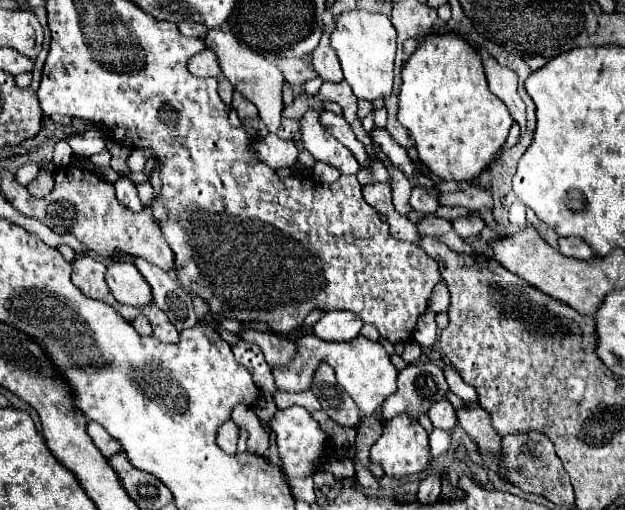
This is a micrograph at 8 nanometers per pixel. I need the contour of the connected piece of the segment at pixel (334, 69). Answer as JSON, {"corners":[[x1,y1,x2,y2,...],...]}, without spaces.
{"corners":[[326,26,324,28,324,34,322,34,322,40,318,44,318,48,312,52,312,66,314,70,318,72,320,78,324,80,330,80,330,82,340,82,342,80,342,70,340,70,340,60,336,58,336,52,332,50,328,38,332,34,332,26]]}

